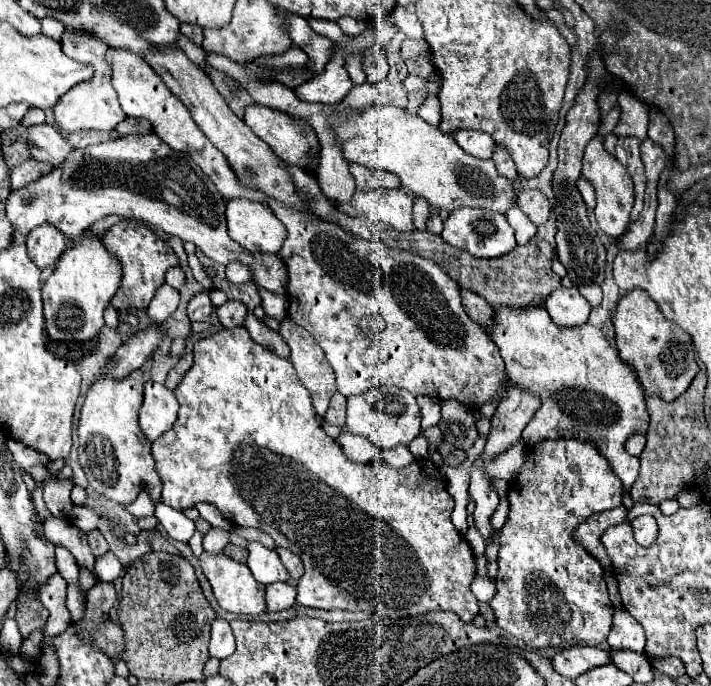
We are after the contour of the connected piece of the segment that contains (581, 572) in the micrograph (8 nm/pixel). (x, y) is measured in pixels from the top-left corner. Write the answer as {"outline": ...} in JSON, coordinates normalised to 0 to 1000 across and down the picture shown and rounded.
{"outline":[[[765,640],[743,649],[729,695],[717,704],[714,730],[714,759],[700,774],[703,803],[698,867],[686,876],[695,888],[698,911],[737,934],[740,943],[751,949],[788,943],[790,937],[850,937],[850,929],[858,923],[864,894],[852,862],[850,832],[816,792],[805,789],[805,771],[810,771],[810,765],[833,748],[847,748],[875,736],[872,698],[861,690],[852,666],[833,643],[816,640]]]}

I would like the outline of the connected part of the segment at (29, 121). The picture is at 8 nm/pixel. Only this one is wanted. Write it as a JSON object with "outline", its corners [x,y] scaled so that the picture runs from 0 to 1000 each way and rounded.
{"outline":[[[42,156],[39,159],[39,165],[37,165],[37,171],[31,173],[31,182],[53,182],[53,179],[62,179],[62,173],[65,173],[65,168],[62,168],[62,162],[59,159],[53,159],[53,156]]]}

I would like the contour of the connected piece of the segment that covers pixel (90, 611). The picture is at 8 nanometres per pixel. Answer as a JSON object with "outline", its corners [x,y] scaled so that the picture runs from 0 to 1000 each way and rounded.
{"outline":[[[135,850],[124,864],[120,899],[105,908],[117,930],[158,961],[166,961],[166,955],[174,949],[172,917],[149,901],[163,875],[165,866],[159,850]]]}

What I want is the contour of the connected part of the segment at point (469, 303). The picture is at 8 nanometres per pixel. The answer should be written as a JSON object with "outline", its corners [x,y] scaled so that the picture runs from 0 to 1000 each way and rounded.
{"outline":[[[650,421],[650,445],[653,445],[653,453],[658,456],[658,462],[664,468],[669,468],[681,483],[689,483],[695,477],[695,471],[692,471],[695,450],[675,430],[667,430],[664,424]]]}

